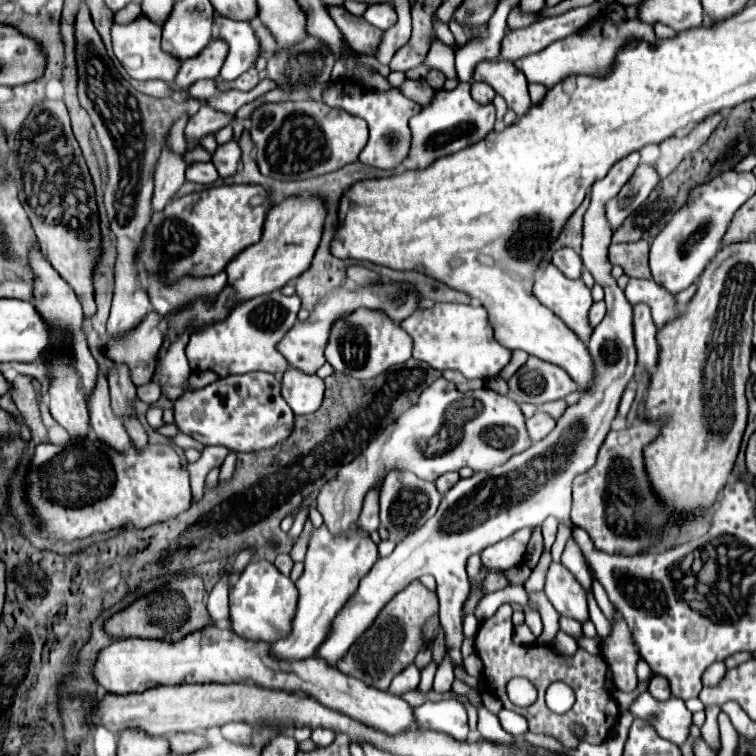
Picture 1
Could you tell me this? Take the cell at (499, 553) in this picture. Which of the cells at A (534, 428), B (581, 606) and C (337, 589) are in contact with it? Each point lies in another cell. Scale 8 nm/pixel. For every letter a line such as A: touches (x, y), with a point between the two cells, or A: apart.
A: apart
B: apart
C: apart

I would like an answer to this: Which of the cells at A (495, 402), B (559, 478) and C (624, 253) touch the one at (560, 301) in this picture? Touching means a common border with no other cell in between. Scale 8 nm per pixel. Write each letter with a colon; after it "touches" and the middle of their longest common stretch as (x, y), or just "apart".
A: apart
B: touches (590, 335)
C: apart

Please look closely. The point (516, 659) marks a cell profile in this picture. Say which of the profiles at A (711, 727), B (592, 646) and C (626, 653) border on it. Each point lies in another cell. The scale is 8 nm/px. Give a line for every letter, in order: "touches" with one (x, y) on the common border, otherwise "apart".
A: apart
B: touches (589, 652)
C: touches (604, 660)

